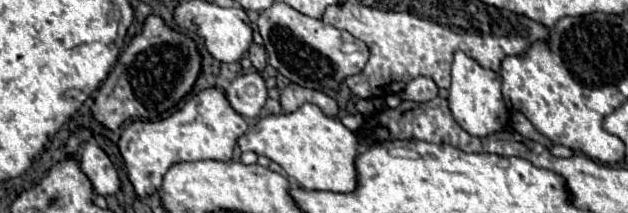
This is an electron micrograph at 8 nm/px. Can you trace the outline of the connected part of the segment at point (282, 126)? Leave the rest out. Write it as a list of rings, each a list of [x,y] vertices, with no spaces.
[[[304,104],[292,114],[266,116],[238,140],[238,146],[242,152],[252,150],[280,164],[306,190],[354,192],[354,184],[358,184],[358,176],[354,176],[354,156],[358,156],[360,148],[358,136],[342,122],[324,116],[314,104]]]

